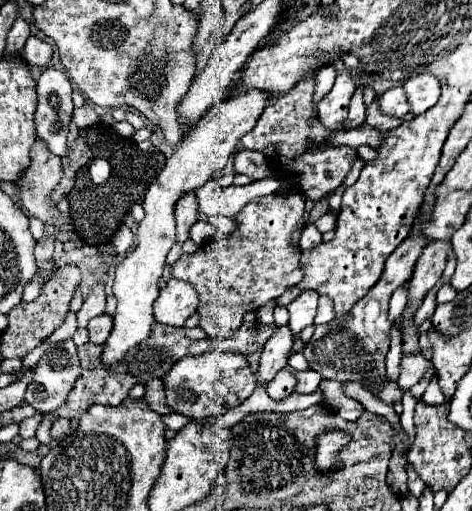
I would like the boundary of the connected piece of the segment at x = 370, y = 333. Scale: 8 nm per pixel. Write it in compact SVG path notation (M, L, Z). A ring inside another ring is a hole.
M414 228L414 234L406 238L386 260L380 280L374 284L374 288L368 290L368 294L362 300L354 304L350 314L334 318L324 326L316 326L312 340L304 346L304 356L310 362L312 370L316 370L318 374L322 374L322 378L328 380L366 384L366 388L386 404L396 404L402 400L404 390L396 382L386 378L384 366L386 352L390 348L390 328L392 328L392 322L388 320L388 300L398 286L410 280L412 268L426 242L428 238L418 234L418 230Z

